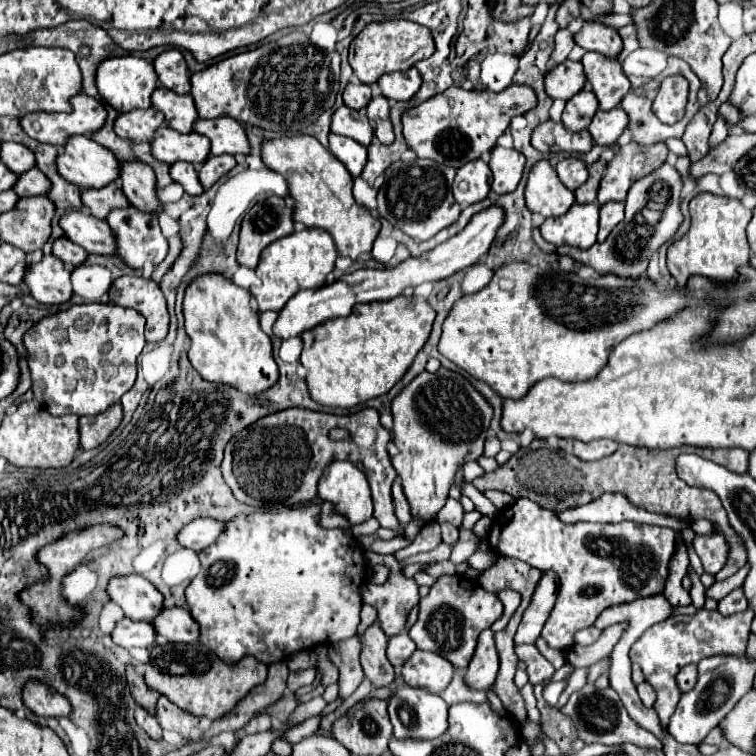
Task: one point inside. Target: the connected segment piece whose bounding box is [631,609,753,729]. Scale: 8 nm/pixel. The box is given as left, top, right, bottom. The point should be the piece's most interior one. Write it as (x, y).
(662, 651)

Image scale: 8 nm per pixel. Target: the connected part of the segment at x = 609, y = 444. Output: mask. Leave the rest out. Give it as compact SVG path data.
M598 439L591 443L581 443L581 441L573 441L573 453L583 459L583 461L597 461L603 459L611 453L615 453L619 447L619 443L611 441L611 439Z

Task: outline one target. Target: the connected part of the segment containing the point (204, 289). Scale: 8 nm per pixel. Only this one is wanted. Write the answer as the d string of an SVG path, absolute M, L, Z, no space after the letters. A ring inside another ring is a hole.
M213 273L195 279L185 291L183 301L185 331L191 339L189 361L197 373L211 383L223 383L247 395L259 395L271 389L279 379L279 369L273 359L271 337L263 333L259 315L249 305L249 293Z

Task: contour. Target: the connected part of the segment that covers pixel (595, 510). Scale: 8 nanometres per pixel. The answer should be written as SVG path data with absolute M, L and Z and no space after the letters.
M603 493L599 499L571 507L559 513L559 519L565 523L577 523L577 521L591 521L591 523L621 523L621 521L635 521L635 523L651 523L661 527L671 527L677 531L683 531L689 527L687 521L661 515L661 513L649 513L643 507L633 505L625 495L621 493Z

